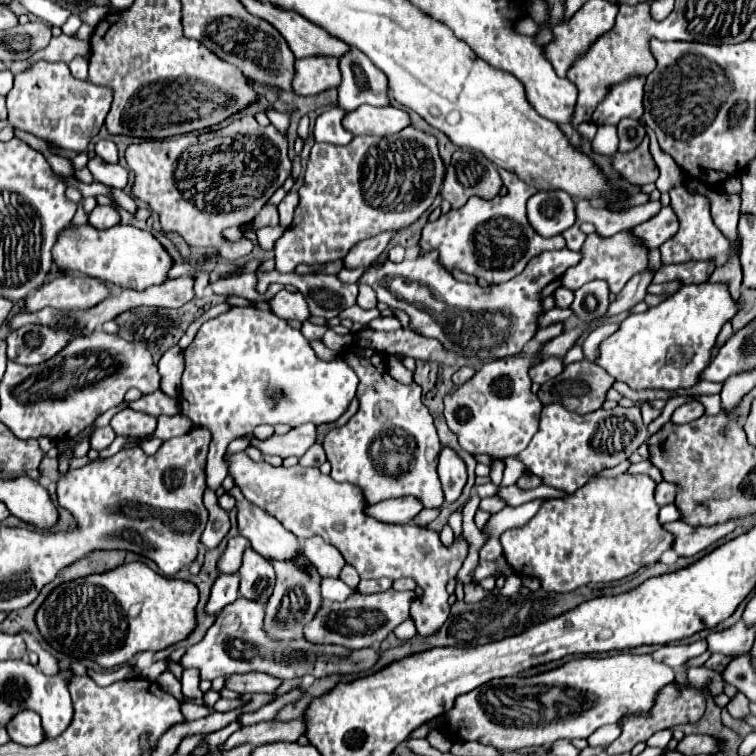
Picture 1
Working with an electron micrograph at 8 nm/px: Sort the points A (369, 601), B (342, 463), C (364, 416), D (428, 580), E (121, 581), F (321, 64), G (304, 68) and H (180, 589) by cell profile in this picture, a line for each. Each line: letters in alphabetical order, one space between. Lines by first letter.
A
B C
D
E H
F G

